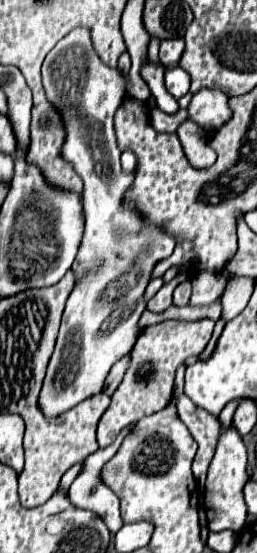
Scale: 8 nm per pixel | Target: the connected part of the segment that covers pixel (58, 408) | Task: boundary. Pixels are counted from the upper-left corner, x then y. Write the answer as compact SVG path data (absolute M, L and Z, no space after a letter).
M75 31L67 35L45 59L43 63L43 87L49 97L49 101L59 109L65 129L67 129L67 139L63 147L63 155L67 161L73 163L77 175L83 179L83 205L85 205L85 235L83 243L77 253L77 261L73 263L73 273L75 273L75 287L67 299L67 307L63 313L61 321L61 331L57 337L55 353L49 361L47 377L41 389L39 405L41 411L47 417L57 417L83 399L97 395L103 391L105 377L111 369L113 363L117 363L121 357L125 357L131 349L133 343L137 341L139 335L139 319L141 313L147 307L145 301L145 289L149 285L153 267L169 257L175 249L175 237L163 231L161 227L153 223L145 223L141 215L133 207L123 207L123 197L133 185L135 171L125 173L119 163L119 149L115 141L115 129L113 129L113 117L119 109L119 105L125 99L125 77L107 65L81 65L81 31Z

